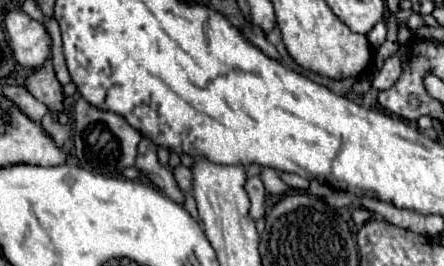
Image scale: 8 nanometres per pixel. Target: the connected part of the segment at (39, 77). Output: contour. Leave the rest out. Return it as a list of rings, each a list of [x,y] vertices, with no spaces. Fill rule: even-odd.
[[[47,60],[47,64],[43,64],[43,68],[35,70],[27,80],[25,80],[27,90],[39,100],[43,102],[51,112],[63,112],[63,88],[55,78],[51,60]]]

